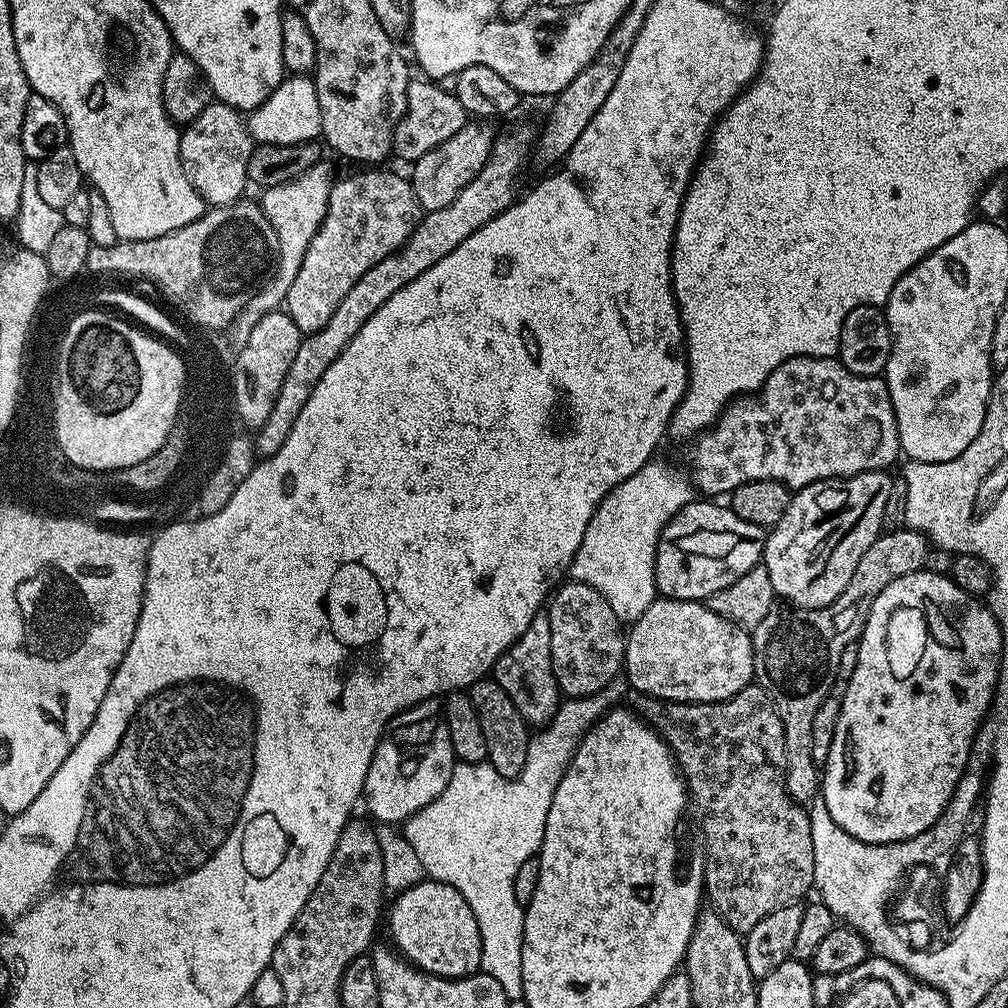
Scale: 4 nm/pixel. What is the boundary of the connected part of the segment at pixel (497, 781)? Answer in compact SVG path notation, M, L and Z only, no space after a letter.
M627 679L611 680L607 688L592 696L568 698L553 714L540 736L540 748L528 753L522 783L507 780L487 762L457 763L450 782L430 806L415 812L402 826L402 833L419 857L427 877L453 886L474 911L482 938L480 972L502 986L509 1002L523 1000L522 938L524 909L514 894L513 880L526 860L535 857L545 837L552 792L564 777L576 747L589 728L630 692Z

